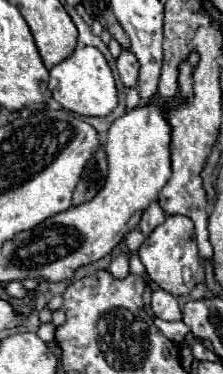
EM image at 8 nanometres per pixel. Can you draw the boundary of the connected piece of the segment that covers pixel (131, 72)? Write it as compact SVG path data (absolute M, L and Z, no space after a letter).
M122 50L122 54L116 60L116 68L120 74L120 80L126 88L134 88L136 80L138 80L138 60L132 52Z

